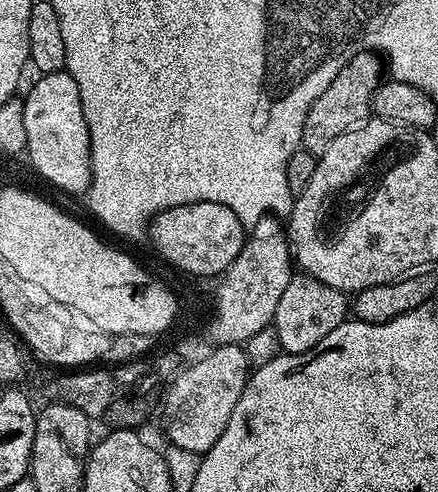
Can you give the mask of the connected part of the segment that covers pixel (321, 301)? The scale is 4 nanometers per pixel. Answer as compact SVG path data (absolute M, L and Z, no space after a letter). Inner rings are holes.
M294 275L287 283L287 291L279 298L279 307L275 307L275 315L271 322L277 330L282 350L287 353L306 353L311 351L335 327L339 327L347 319L347 297L335 287L327 287L319 279L308 275Z

